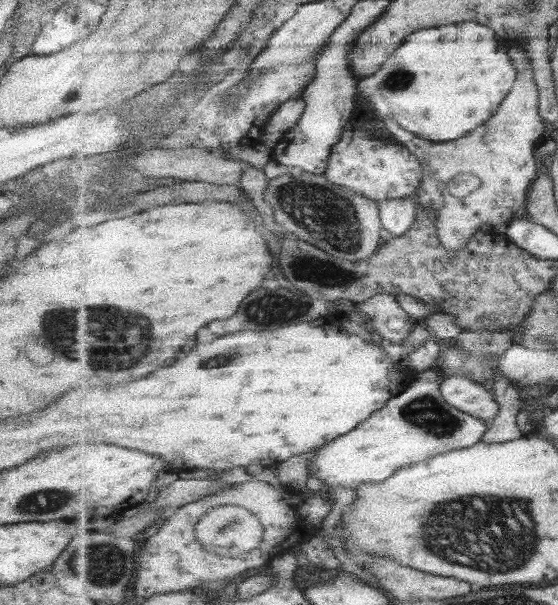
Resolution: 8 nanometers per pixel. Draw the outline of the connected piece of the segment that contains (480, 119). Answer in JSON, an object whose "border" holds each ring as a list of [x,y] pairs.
{"border":[[[474,21],[442,29],[422,29],[405,40],[384,63],[379,73],[359,80],[356,101],[368,102],[380,120],[386,121],[392,117],[392,120],[400,121],[404,129],[412,129],[412,133],[428,137],[430,141],[460,139],[472,129],[484,125],[492,115],[495,116],[500,103],[503,103],[514,87],[518,71],[508,55],[510,53],[506,53],[494,29]]]}

